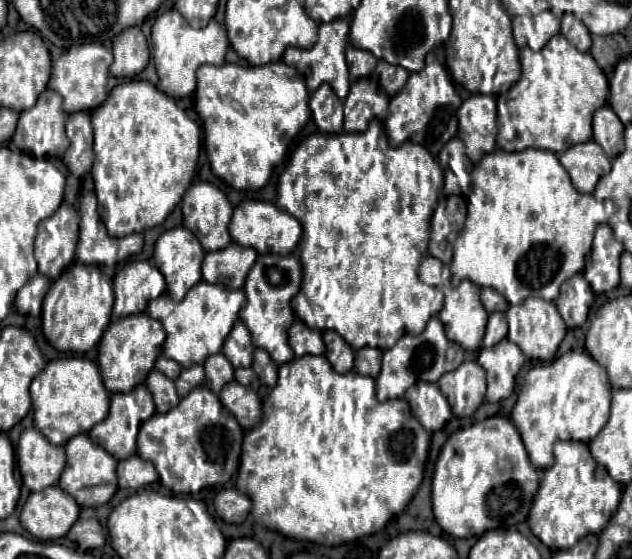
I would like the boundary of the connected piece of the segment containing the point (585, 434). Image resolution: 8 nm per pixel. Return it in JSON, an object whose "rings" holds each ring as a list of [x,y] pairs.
{"rings":[[[568,351],[550,363],[534,365],[522,381],[518,401],[512,409],[516,425],[530,461],[536,469],[546,469],[554,463],[552,445],[558,439],[588,443],[606,425],[610,415],[610,383],[606,369],[594,363],[588,353]]]}

